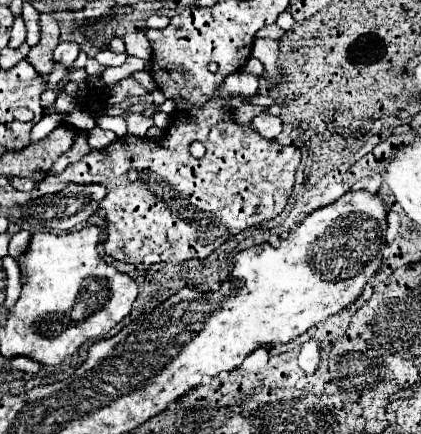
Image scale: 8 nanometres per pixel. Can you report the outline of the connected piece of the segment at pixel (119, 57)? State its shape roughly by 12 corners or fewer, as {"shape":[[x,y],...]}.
{"shape":[[102,49],[96,57],[104,67],[122,65],[126,55]]}

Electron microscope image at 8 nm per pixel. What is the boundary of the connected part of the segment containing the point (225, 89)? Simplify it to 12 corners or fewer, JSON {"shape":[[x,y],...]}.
{"shape":[[232,73],[216,95],[228,101],[234,95],[252,97],[258,77]]}

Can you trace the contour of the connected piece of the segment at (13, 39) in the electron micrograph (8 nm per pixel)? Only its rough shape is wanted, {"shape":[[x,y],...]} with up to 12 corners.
{"shape":[[14,17],[8,47],[16,49],[26,39],[22,17]]}

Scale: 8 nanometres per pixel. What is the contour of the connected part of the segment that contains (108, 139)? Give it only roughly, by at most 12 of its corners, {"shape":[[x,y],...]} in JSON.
{"shape":[[100,127],[88,131],[92,149],[108,147],[116,139],[112,131]]}

